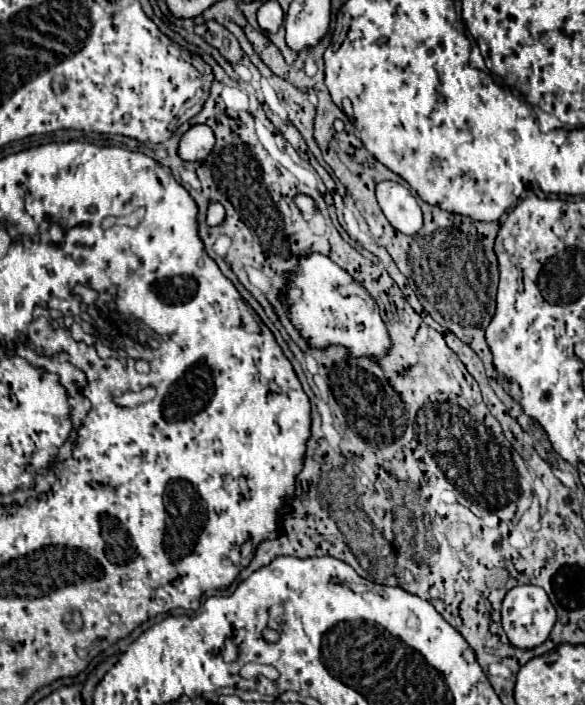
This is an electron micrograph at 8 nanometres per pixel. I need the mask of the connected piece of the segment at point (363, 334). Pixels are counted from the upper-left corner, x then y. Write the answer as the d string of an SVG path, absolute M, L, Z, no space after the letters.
M310 252L298 258L298 268L292 272L286 290L300 288L300 302L290 302L284 298L284 308L288 312L290 322L300 332L304 340L308 340L310 348L328 348L328 346L344 346L350 358L382 358L388 354L392 340L386 330L386 324L380 316L376 300L370 292L356 282L344 268L334 264L328 256Z

